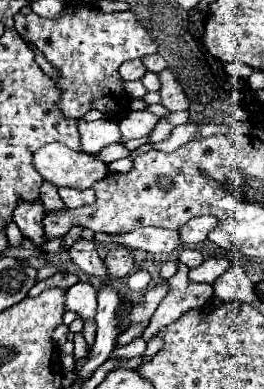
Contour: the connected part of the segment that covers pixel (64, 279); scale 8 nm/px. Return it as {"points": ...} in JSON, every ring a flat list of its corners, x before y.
{"points":[[56,272,54,276,50,276,50,278,46,278,46,280,40,280,40,282,36,282,34,286,32,286,32,292,28,292,28,296,30,298,34,298,34,296,38,296,40,292,44,292,44,290,48,290,48,288,52,288,52,286,58,286,58,288,64,288,64,290,68,290,72,284,76,284,78,282,78,276,76,274,68,274,68,272]]}

